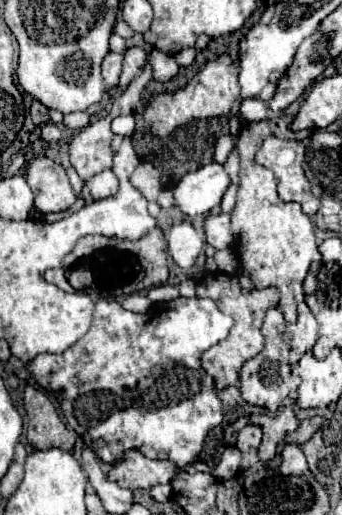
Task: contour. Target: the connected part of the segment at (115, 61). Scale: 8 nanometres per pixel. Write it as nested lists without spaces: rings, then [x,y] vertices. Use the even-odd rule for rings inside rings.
[[[109,52],[103,60],[103,78],[105,78],[105,86],[107,88],[113,88],[119,84],[119,76],[121,76],[121,62],[123,62],[123,56],[121,54],[115,54],[115,52]]]

